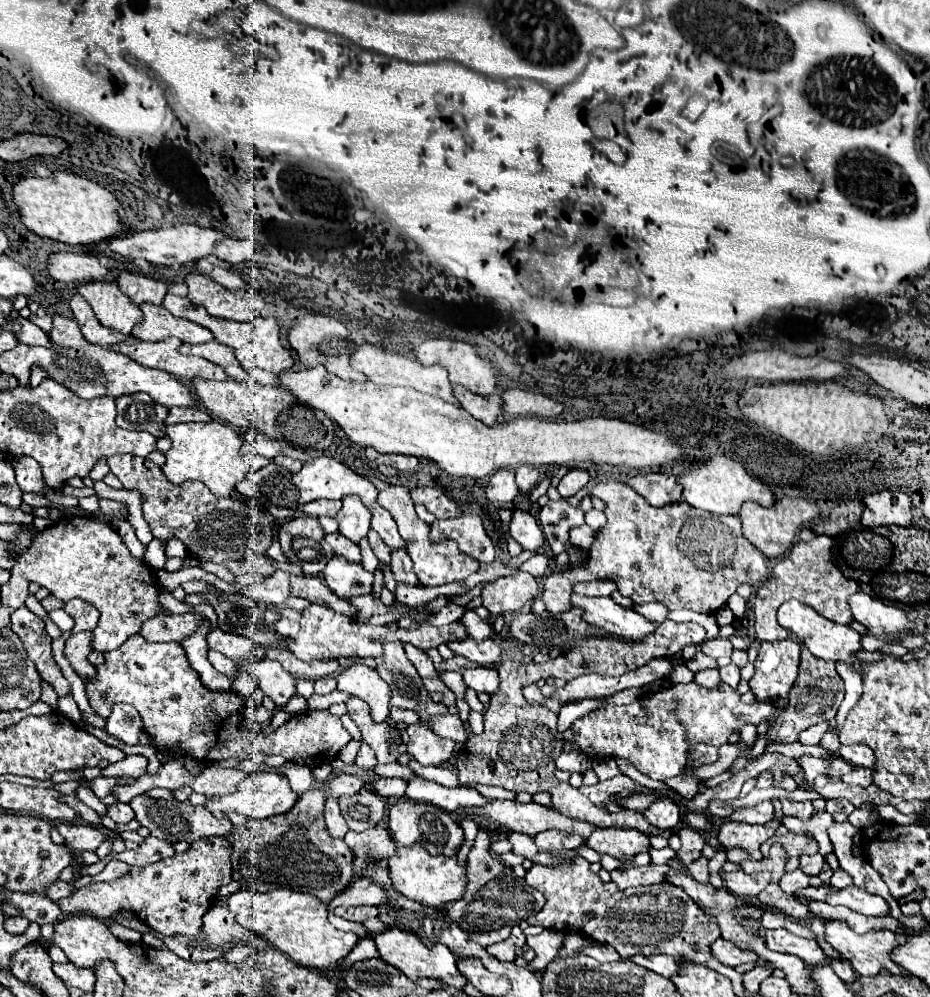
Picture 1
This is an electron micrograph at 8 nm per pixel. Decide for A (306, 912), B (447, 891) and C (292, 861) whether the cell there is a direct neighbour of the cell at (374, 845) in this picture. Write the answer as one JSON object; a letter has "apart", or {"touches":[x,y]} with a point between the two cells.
{"A":"apart","B":{"touches":[388,870]},"C":{"touches":[353,857]}}

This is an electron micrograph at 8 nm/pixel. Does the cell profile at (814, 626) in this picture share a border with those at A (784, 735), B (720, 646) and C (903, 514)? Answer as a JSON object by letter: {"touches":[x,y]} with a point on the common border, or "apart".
{"A":{"touches":[813,653]},"B":"apart","C":"apart"}

